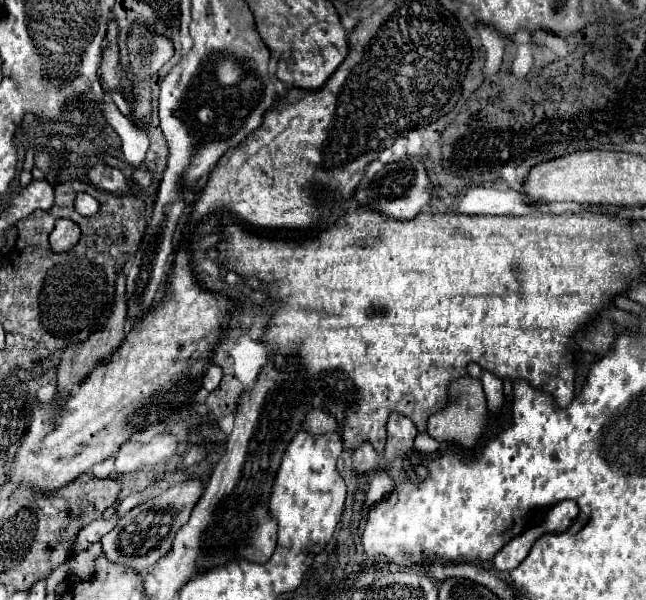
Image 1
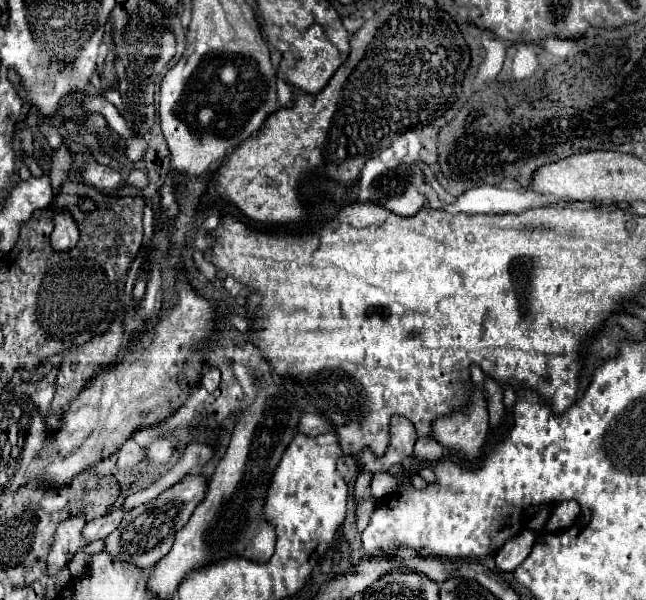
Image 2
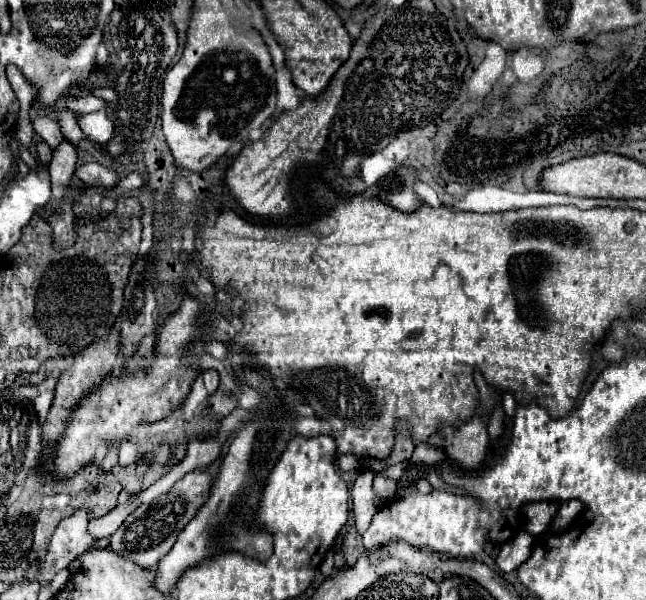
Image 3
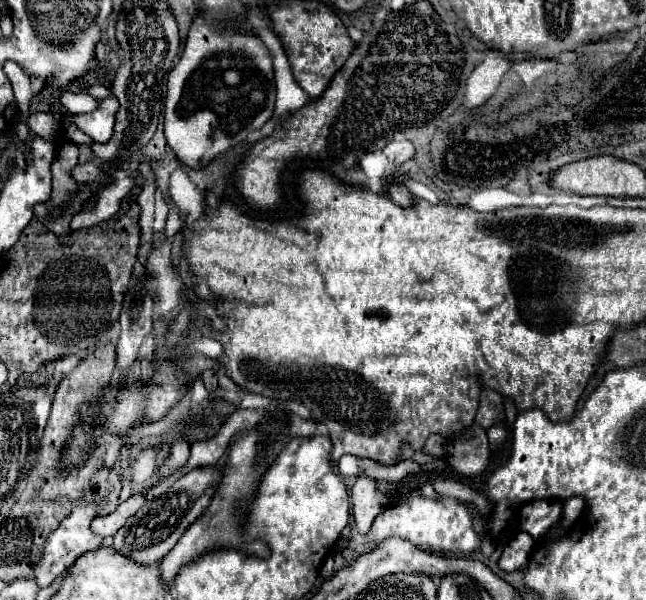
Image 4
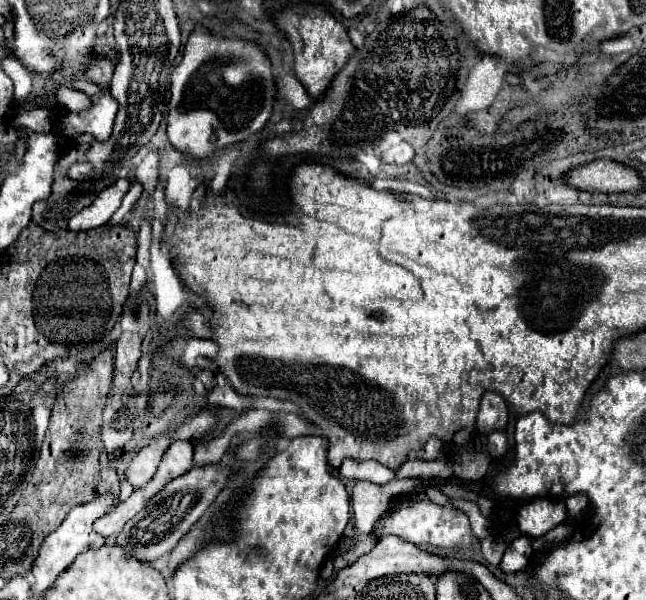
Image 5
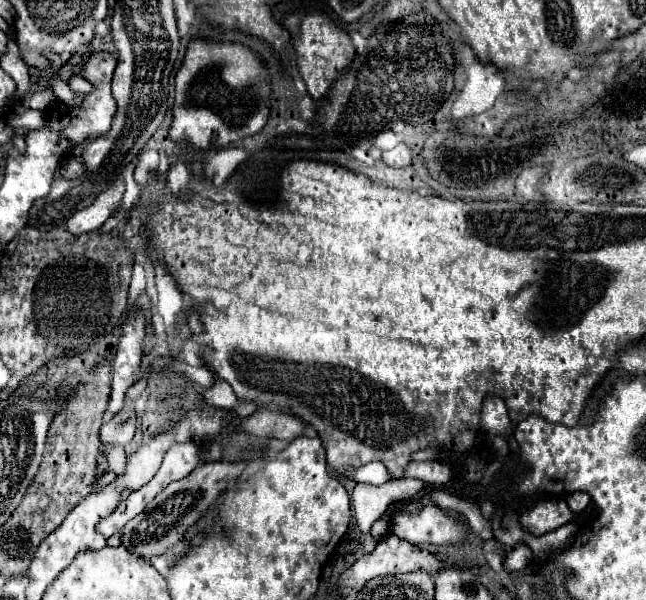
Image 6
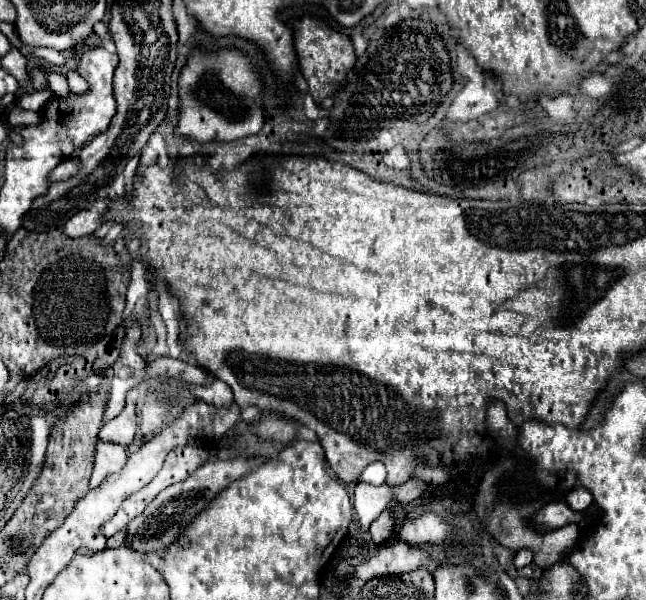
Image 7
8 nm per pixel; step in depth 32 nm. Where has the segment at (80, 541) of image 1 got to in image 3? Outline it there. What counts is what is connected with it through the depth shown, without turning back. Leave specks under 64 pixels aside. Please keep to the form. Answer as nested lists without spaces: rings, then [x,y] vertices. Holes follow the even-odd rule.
[[[124,502],[124,504],[118,504],[112,512],[108,512],[106,516],[102,518],[94,518],[90,520],[88,524],[88,534],[92,538],[106,538],[106,536],[112,536],[120,524],[124,522],[124,518],[136,508],[138,504],[132,504],[132,502]]]

